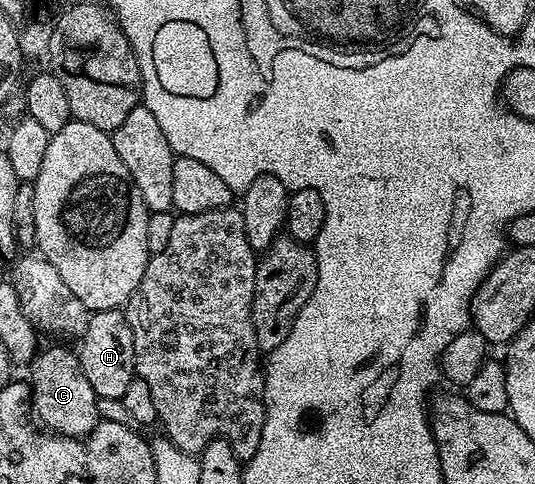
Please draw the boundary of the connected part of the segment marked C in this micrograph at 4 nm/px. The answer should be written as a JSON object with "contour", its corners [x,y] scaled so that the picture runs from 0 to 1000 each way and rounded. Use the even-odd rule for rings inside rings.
{"contour":[[[95,715],[90,723],[80,719],[67,729],[54,762],[62,855],[71,878],[93,895],[118,897],[125,905],[164,903],[170,886],[189,868],[189,857],[185,824],[174,802],[166,802],[166,785],[159,785],[146,729],[138,721],[123,723],[118,715]]]}

